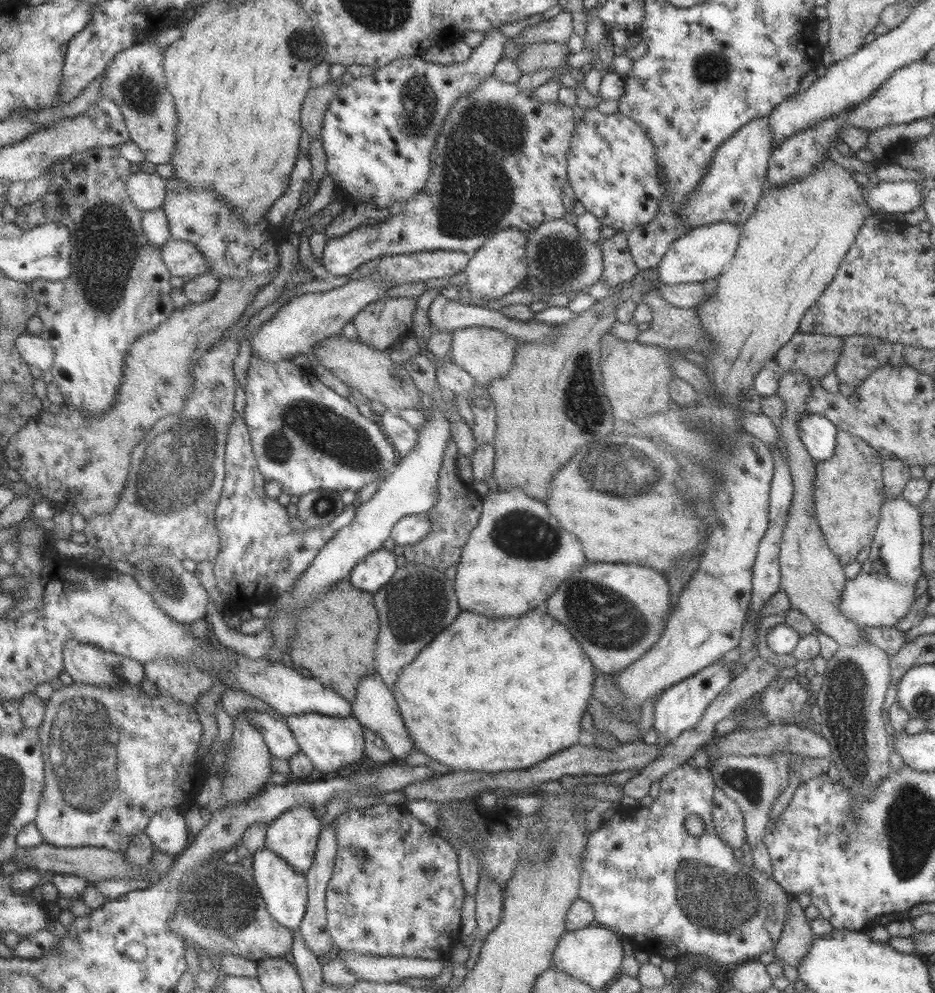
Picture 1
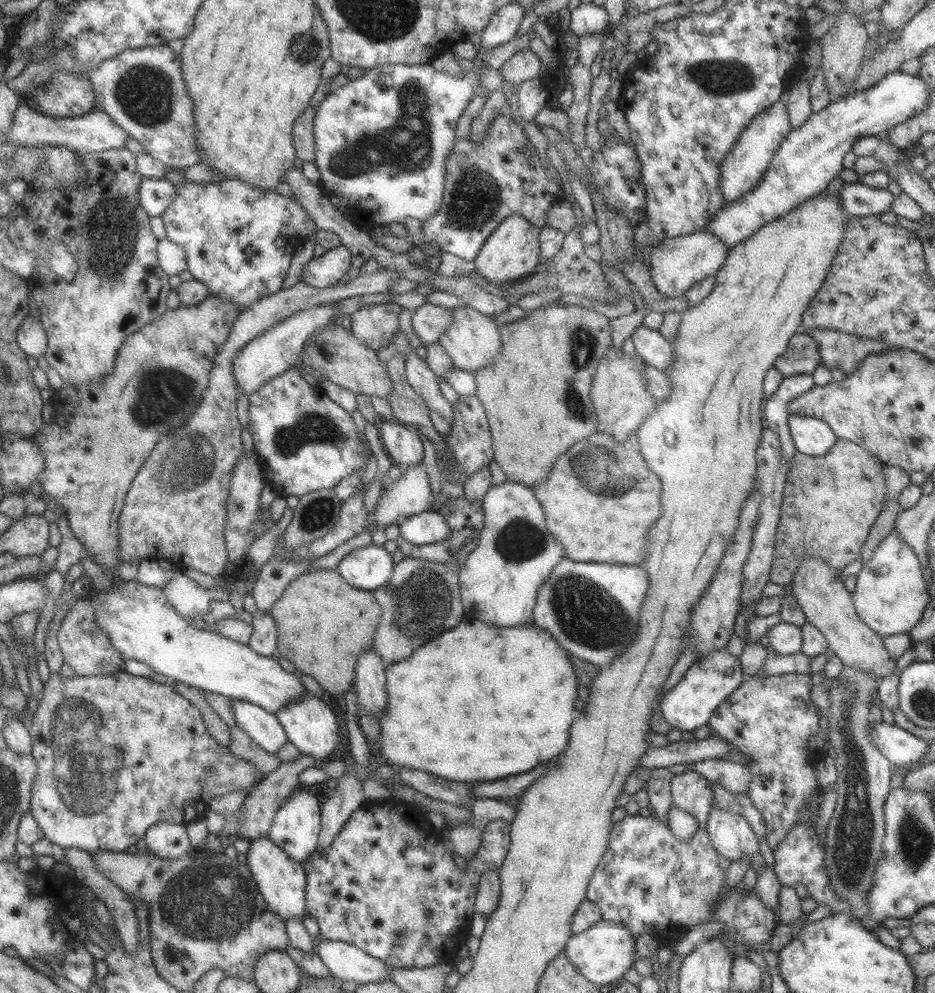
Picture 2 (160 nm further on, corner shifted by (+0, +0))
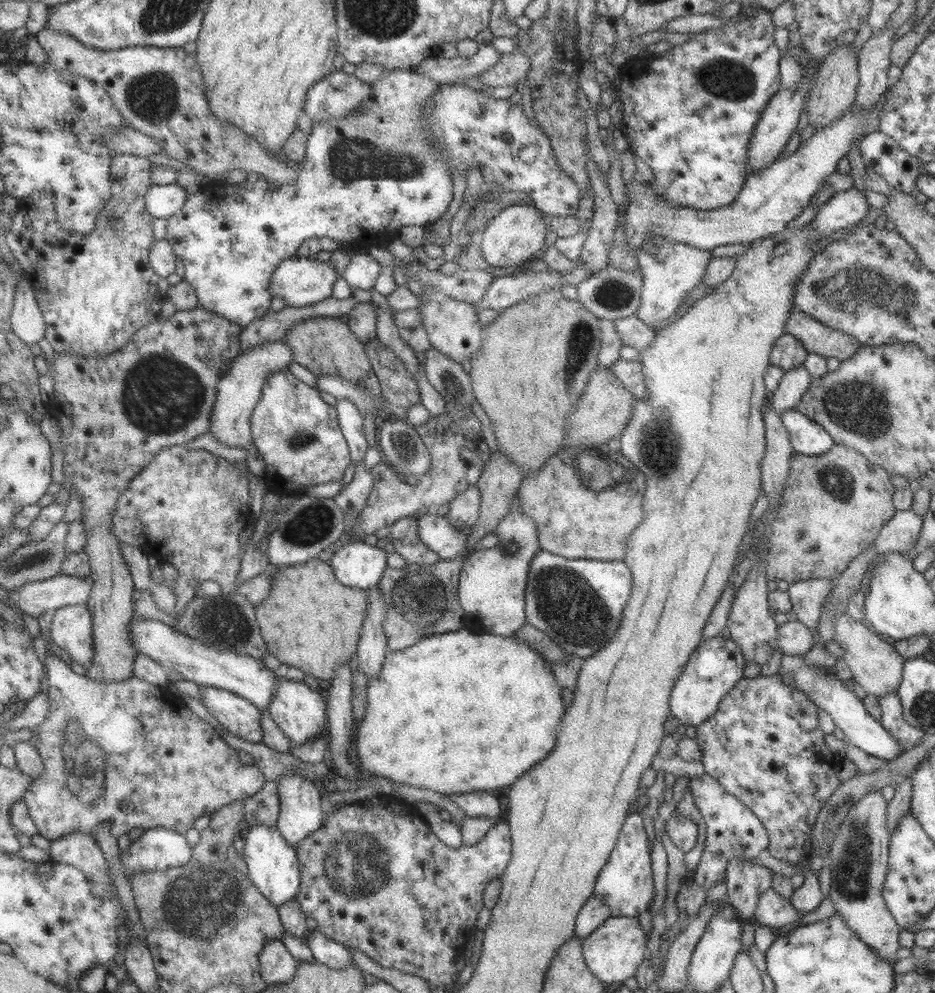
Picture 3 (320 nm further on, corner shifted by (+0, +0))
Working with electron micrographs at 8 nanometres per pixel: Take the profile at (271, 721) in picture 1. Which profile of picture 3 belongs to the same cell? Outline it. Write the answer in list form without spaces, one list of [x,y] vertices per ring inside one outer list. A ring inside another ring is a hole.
[[[198,686],[198,697],[229,733],[250,742],[263,742],[262,709],[234,692]]]

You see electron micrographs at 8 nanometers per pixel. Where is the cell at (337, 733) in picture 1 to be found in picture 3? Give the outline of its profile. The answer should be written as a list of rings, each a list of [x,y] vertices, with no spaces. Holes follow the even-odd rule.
[[[281,677],[274,697],[271,697],[270,707],[273,720],[279,728],[295,743],[300,746],[313,742],[317,737],[322,737],[328,730],[328,701],[317,690],[307,686],[305,682],[287,680]]]

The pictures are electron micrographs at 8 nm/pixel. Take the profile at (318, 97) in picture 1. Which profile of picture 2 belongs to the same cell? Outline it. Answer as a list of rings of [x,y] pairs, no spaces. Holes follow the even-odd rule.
[[[317,107],[305,110],[296,121],[294,128],[294,145],[298,151],[298,158],[302,162],[315,163],[317,158],[317,143],[315,138],[315,117]]]

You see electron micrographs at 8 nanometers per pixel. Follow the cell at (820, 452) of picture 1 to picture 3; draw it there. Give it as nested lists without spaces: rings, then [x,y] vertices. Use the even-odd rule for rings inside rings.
[[[785,409],[779,415],[795,453],[819,456],[834,445],[830,434],[820,424],[813,422],[797,409]]]

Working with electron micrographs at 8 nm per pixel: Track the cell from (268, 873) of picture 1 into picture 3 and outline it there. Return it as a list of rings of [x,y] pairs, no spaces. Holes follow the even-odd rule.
[[[255,825],[242,835],[245,838],[243,859],[247,862],[250,879],[272,903],[281,906],[296,899],[302,891],[302,866],[298,850],[276,826]]]

